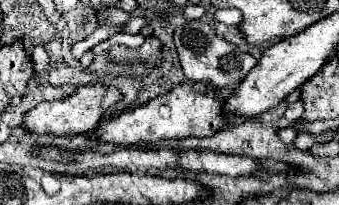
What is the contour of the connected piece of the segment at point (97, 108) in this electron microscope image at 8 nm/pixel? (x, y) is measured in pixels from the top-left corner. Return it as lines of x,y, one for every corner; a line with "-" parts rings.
93,83
93,85
85,85
79,87
71,97
61,99
61,101
51,101
51,103
41,103
35,109
27,111
23,115
23,123
21,129
25,133
31,135
55,135
55,137
73,137
73,135
81,135
81,133
91,133
93,129
99,127
99,121
103,117
103,113
107,111
107,107
111,107
113,103
117,103
123,95
115,89
115,87
105,87
101,83

